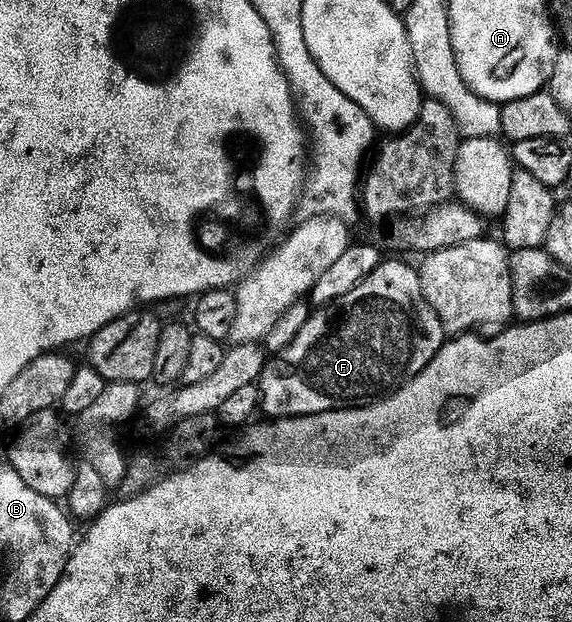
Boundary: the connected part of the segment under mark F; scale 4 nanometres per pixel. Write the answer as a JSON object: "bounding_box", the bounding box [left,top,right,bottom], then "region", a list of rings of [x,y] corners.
{"bounding_box":[261,260,448,418],"region":[[[384,260],[377,268],[377,272],[373,272],[373,276],[369,276],[369,280],[361,280],[361,284],[357,284],[357,288],[353,288],[353,292],[349,292],[349,296],[339,299],[332,306],[316,309],[312,313],[307,324],[303,326],[301,332],[297,333],[297,338],[266,363],[261,377],[261,389],[266,403],[281,408],[283,410],[281,412],[288,417],[307,418],[309,415],[327,414],[330,410],[358,410],[381,402],[384,398],[390,398],[396,390],[401,390],[408,382],[412,382],[431,363],[433,356],[437,356],[437,352],[441,352],[441,348],[448,338],[447,329],[441,324],[437,312],[433,312],[429,300],[425,300],[425,292],[421,292],[418,269],[414,265],[406,266],[403,262]]]}

